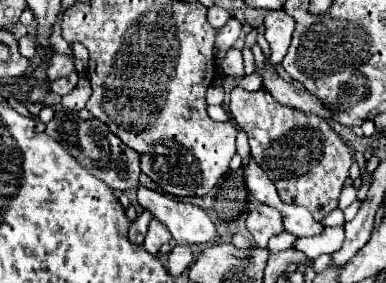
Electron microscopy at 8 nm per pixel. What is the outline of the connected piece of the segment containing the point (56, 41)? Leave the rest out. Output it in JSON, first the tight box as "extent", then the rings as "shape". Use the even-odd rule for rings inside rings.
{"extent":[51,22,74,60],"shape":[[[59,22],[55,23],[55,30],[53,30],[51,34],[51,44],[53,44],[54,52],[66,54],[74,60],[74,54],[71,48],[69,47],[69,44],[63,39],[61,35],[61,27]]]}

